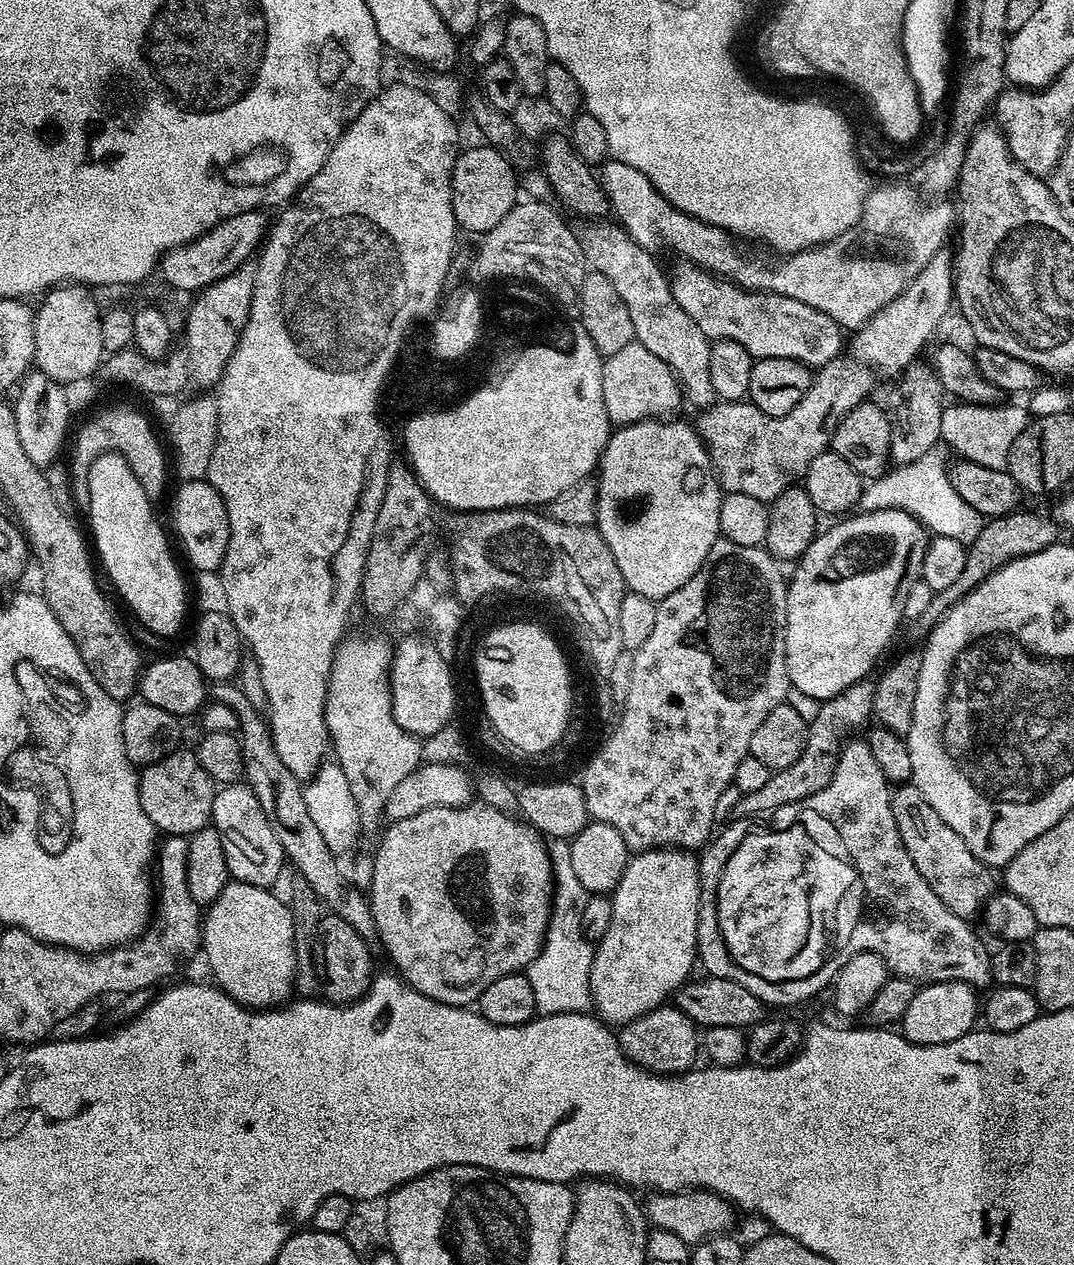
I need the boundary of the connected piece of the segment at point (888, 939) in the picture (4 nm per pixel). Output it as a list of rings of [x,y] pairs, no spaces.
[[[849,739],[841,747],[834,774],[826,787],[818,790],[818,795],[848,796],[848,810],[860,806],[860,868],[857,872],[864,872],[864,876],[854,876],[854,880],[864,880],[868,896],[864,896],[864,888],[860,888],[854,900],[864,900],[864,908],[868,908],[868,900],[884,900],[884,904],[876,904],[876,908],[892,908],[892,916],[888,916],[892,924],[888,924],[888,932],[884,932],[880,920],[868,924],[868,936],[850,936],[844,954],[830,962],[826,970],[804,982],[792,982],[792,1006],[802,1005],[803,1000],[818,995],[823,988],[825,991],[849,958],[858,954],[858,949],[864,949],[860,940],[868,940],[868,952],[882,957],[889,973],[905,976],[907,980],[915,980],[921,985],[962,982],[977,990],[987,989],[993,983],[990,948],[976,937],[965,917],[942,906],[938,894],[926,886],[926,878],[914,870],[914,862],[910,862],[910,854],[906,854],[906,846],[902,846],[898,826],[894,826],[890,782],[882,770],[878,770],[878,762],[874,762],[874,754],[870,754],[867,739],[856,739]]]

